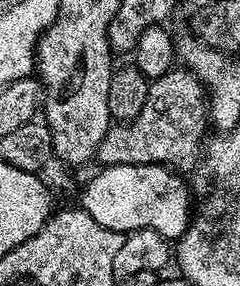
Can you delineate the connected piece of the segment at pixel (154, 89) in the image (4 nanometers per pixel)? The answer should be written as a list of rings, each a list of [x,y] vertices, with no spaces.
[[[170,68],[162,78],[154,78],[149,84],[147,104],[143,104],[143,112],[130,122],[110,125],[107,136],[97,149],[96,161],[102,167],[107,166],[167,166],[174,172],[192,172],[201,160],[203,147],[207,141],[206,128],[210,125],[209,107],[206,89],[200,79],[188,68]]]

